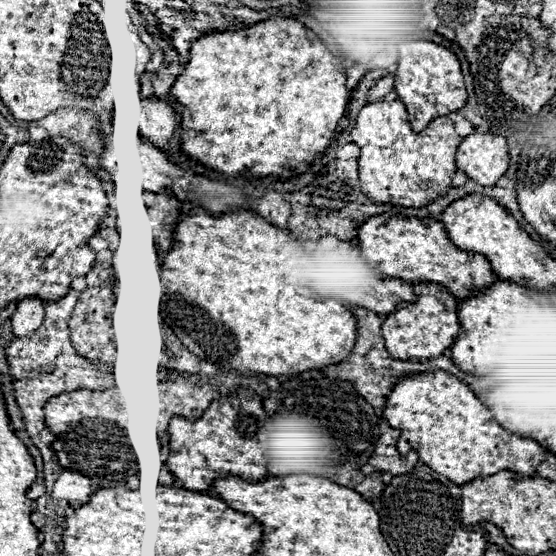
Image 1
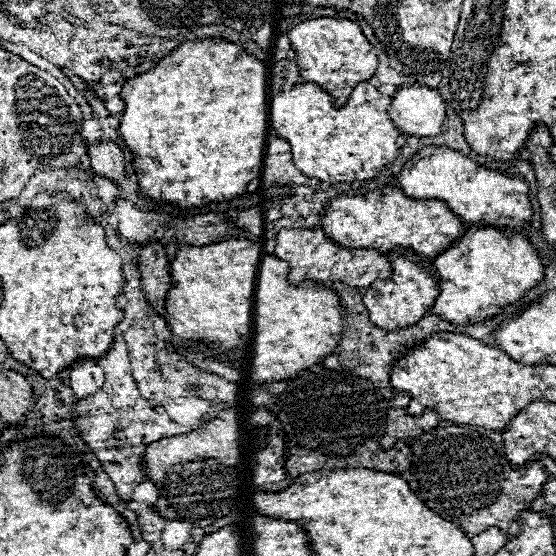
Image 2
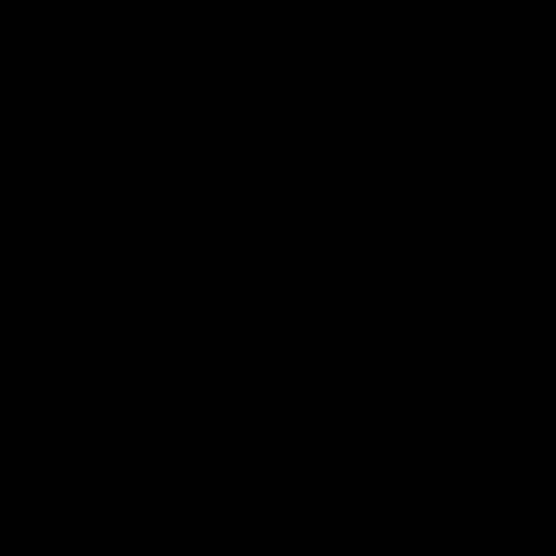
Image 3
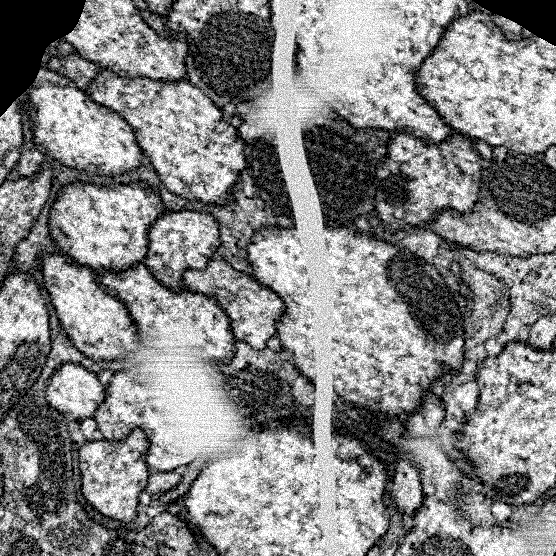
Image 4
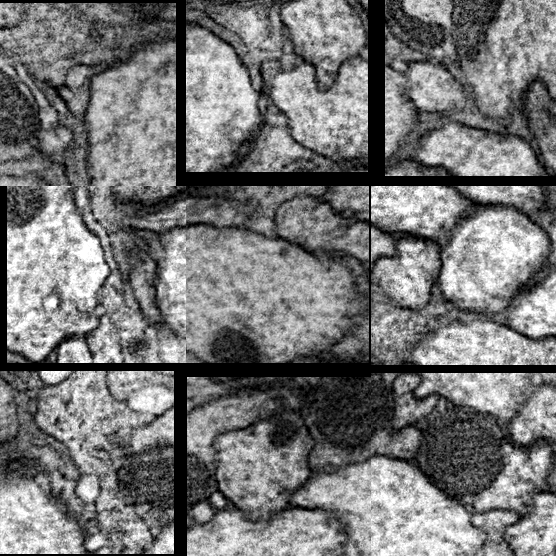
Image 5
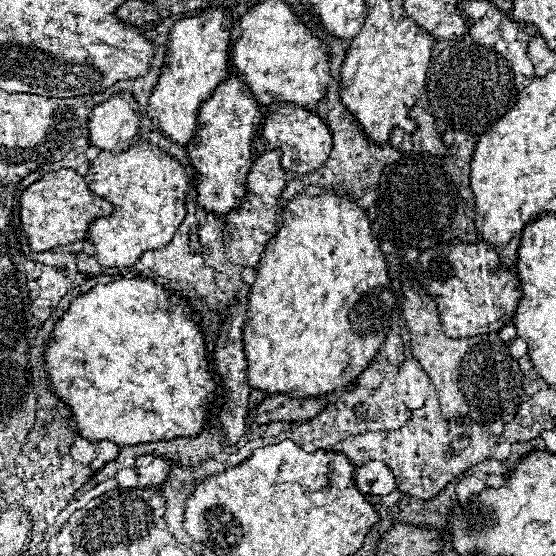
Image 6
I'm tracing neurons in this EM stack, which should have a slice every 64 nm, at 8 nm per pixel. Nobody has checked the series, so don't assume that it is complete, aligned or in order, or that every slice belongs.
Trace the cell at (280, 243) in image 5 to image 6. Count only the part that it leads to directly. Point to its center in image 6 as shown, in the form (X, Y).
(317, 313)

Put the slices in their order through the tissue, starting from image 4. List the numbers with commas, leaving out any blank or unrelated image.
4, 1, 2, 6, 5

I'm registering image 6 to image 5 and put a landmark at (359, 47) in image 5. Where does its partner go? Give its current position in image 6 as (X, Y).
(79, 174)

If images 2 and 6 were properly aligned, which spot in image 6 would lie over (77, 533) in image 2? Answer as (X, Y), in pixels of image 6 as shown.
(534, 494)

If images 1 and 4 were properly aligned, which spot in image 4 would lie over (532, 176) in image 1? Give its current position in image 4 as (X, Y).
(27, 355)

